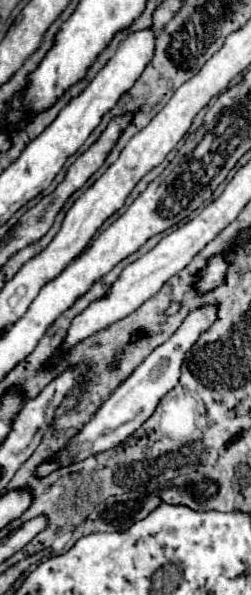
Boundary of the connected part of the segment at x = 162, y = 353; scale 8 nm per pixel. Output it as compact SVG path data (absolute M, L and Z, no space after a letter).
M204 304L192 312L188 312L188 316L184 318L184 322L180 324L180 328L164 342L160 344L134 372L132 376L128 376L118 390L112 394L112 398L102 404L102 408L94 414L94 418L70 440L70 444L66 446L66 450L60 454L60 462L46 462L42 464L36 474L38 476L46 476L50 470L58 468L60 464L66 462L78 462L82 458L88 458L90 454L98 454L102 450L114 448L118 446L124 438L128 438L134 430L138 430L156 410L160 398L170 392L178 380L180 380L180 368L184 364L184 356L186 352L194 346L194 342L200 338L200 334L204 334L214 322L218 314L218 304Z

